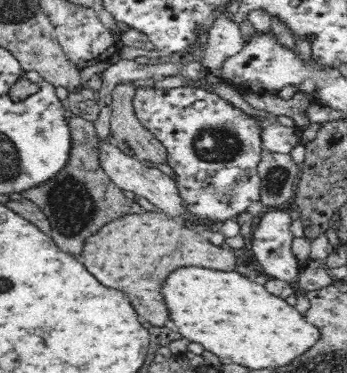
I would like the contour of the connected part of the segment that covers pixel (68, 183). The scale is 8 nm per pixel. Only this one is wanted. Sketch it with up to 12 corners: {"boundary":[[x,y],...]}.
{"boundary":[[68,114],[67,164],[21,191],[81,255],[138,204],[102,168],[94,124]]}

